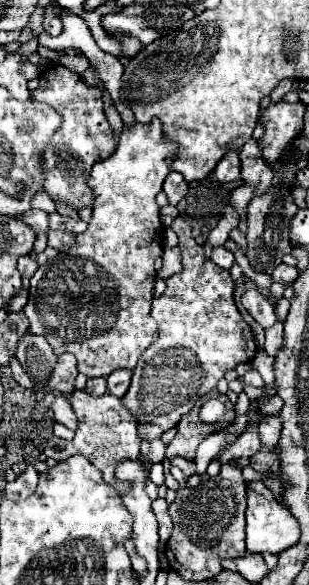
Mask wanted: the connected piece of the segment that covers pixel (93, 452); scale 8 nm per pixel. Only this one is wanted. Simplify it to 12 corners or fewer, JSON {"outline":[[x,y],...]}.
{"outline":[[71,395],[73,441],[51,437],[45,455],[83,455],[119,493],[115,467],[139,459],[135,417],[119,397]]}

